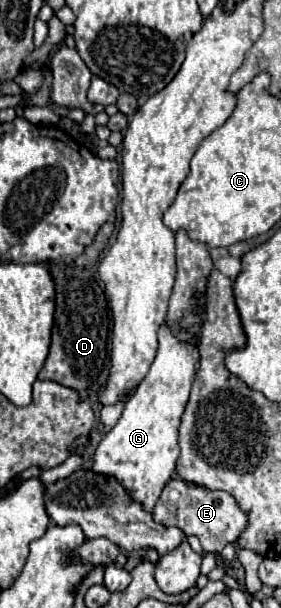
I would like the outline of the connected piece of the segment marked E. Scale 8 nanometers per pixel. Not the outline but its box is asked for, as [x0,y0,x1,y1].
[153,479,249,553]

